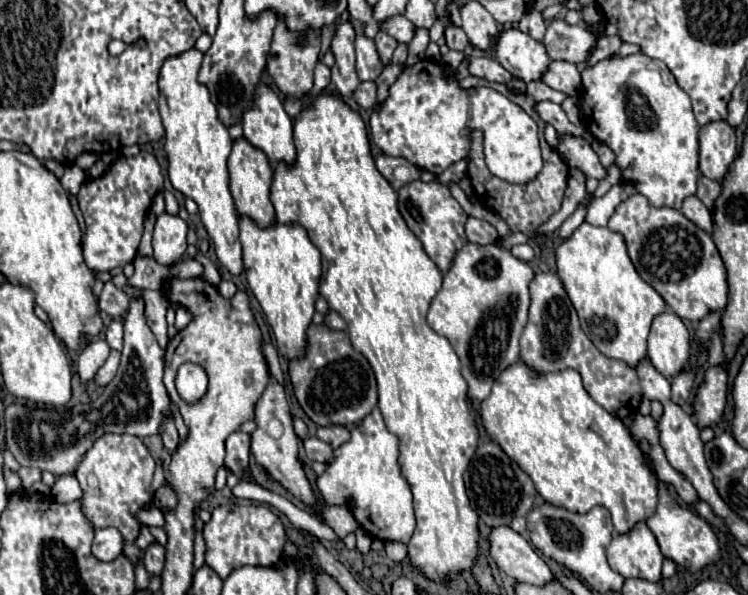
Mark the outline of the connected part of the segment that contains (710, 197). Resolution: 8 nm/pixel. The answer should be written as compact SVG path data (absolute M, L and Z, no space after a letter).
M703 176L699 178L699 182L697 182L697 198L709 210L713 210L713 204L719 198L719 194L721 194L721 184L719 182L711 182L709 178L703 178Z

